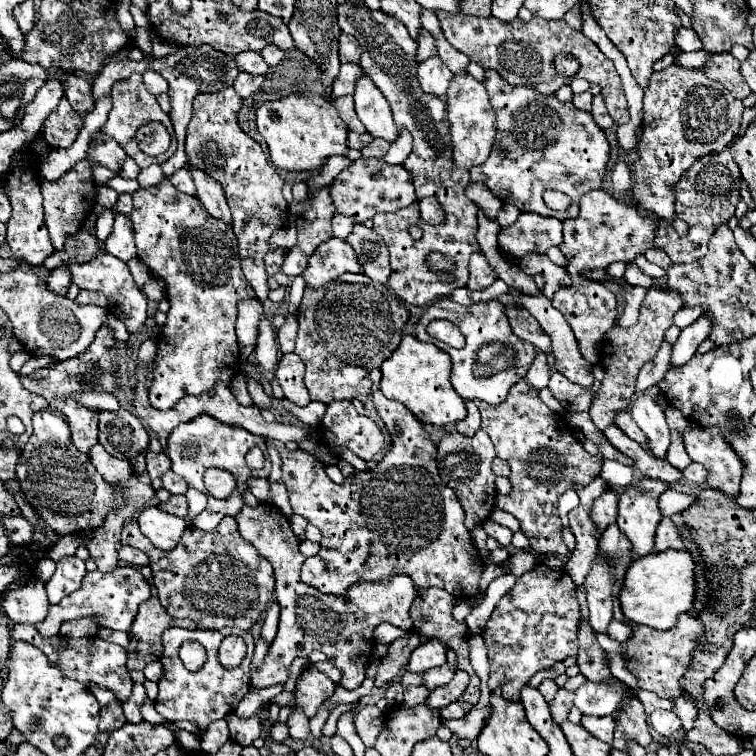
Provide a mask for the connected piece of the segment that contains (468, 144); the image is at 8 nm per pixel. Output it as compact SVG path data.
M455 75L447 91L447 119L451 123L451 141L453 141L453 161L457 167L471 169L477 163L483 163L495 141L495 111L489 103L487 89L483 83L475 81L471 75Z

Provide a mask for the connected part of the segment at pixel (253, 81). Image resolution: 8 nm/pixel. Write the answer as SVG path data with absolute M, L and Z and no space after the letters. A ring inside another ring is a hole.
M239 73L239 77L237 77L237 79L235 79L235 83L233 83L233 89L235 89L235 93L237 93L239 97L247 99L249 95L253 95L253 93L261 87L263 79L265 79L265 77L259 77L259 75Z

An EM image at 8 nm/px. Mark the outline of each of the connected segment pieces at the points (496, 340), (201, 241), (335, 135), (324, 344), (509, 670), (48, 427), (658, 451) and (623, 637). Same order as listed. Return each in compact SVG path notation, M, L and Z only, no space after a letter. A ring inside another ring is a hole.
M449 297L445 299L439 299L437 303L429 305L427 311L423 313L423 317L419 319L417 323L417 333L415 337L419 341L425 341L425 343L433 343L437 345L439 349L447 351L451 355L451 361L453 361L453 371L451 371L451 383L453 383L453 389L465 399L465 401L475 401L475 399L481 399L481 401L487 401L489 405L499 405L505 401L509 389L521 381L525 377L525 373L529 371L531 363L533 363L533 357L537 355L537 349L527 343L527 341L521 341L513 331L511 331L511 325L509 325L509 319L505 315L505 305L497 299L491 299L491 301L481 301L481 303L475 303L471 307L463 307L455 301L451 301ZM433 319L447 319L451 321L453 325L459 327L459 331L465 335L467 343L463 349L453 349L445 343L439 343L435 341L429 333L427 333L427 325L429 321Z
M169 181L151 189L137 189L133 193L133 229L137 243L137 257L149 267L149 271L165 283L165 293L171 303L169 321L161 333L161 345L157 345L157 369L149 387L149 401L155 409L171 409L185 395L201 395L213 391L217 381L231 383L241 365L241 355L235 339L237 303L241 299L255 297L249 287L239 261L237 237L229 223L211 217L197 197L177 191Z
M287 95L279 101L267 101L257 109L257 131L269 147L275 167L285 171L307 171L323 165L327 157L347 153L347 127L337 115L333 103L323 95Z
M363 273L343 275L319 289L305 289L297 311L299 333L295 353L305 363L305 387L311 399L331 403L335 399L367 401L371 395L369 371L379 367L401 343L401 327L409 311L387 285L369 279Z
M539 563L535 569L527 571L525 575L517 577L515 587L497 603L485 631L483 641L489 651L489 689L497 689L501 685L505 699L519 701L521 687L527 685L527 681L543 671L553 667L555 663L563 661L569 655L577 655L577 625L579 625L579 603L575 597L575 583L569 577L565 569L551 569L545 563Z
M43 409L33 415L33 435L19 455L17 479L29 505L61 535L93 531L103 525L105 515L113 507L121 505L121 497L95 471L89 455L81 455L73 447L65 415L53 409Z
M643 393L639 399L635 399L631 407L631 415L641 427L641 431L649 439L649 449L653 451L655 457L665 457L665 451L669 447L669 425L665 421L663 409L657 405L657 401L649 395Z
M611 621L611 625L609 625L609 631L607 631L607 635L611 637L611 639L615 639L615 641L619 641L619 643L627 643L629 641L629 637L631 637L631 629L625 625L625 623L621 623L621 621Z

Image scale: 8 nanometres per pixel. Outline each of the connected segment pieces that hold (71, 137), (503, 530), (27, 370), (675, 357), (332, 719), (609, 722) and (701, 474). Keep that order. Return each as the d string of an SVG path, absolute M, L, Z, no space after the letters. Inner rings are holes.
M65 97L61 99L59 107L49 113L49 117L45 119L45 129L51 147L69 147L75 141L83 125L83 119L77 119L77 115L79 113L73 111L69 103L65 103Z
M487 519L487 521L483 523L483 529L487 531L487 535L495 537L495 539L499 541L499 545L503 545L503 547L507 547L507 545L511 543L511 539L513 539L513 531L511 531L511 529L507 529L507 527L491 521L491 519Z
M31 357L23 369L21 369L21 375L31 375L35 369L41 369L41 367L47 367L51 363L51 359L41 359L41 357Z
M707 315L699 317L693 325L685 327L679 335L679 339L673 343L673 353L671 353L671 367L681 367L685 365L697 351L697 347L707 339L711 327L711 319Z
M358 702L352 703L352 704L341 704L338 705L329 716L329 719L327 719L325 725L323 726L322 734L324 736L331 737L334 734L336 734L337 731L337 721L340 717L340 715L343 712L350 711L352 708L354 708Z
M583 715L581 725L591 735L595 735L597 739L601 739L605 743L611 743L613 741L613 729L615 729L613 717L589 717L589 715Z
M691 463L687 469L683 469L683 481L687 481L687 483L703 485L705 477L707 477L707 471L699 463Z

